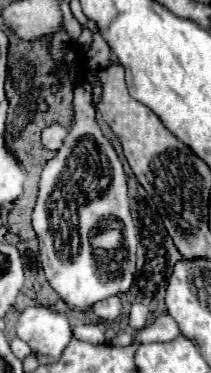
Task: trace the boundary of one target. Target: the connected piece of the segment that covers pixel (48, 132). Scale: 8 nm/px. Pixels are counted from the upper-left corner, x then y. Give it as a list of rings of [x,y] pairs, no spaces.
[[[48,125],[48,127],[42,131],[42,145],[44,145],[46,149],[50,149],[50,151],[56,151],[56,149],[62,145],[66,133],[68,133],[68,131],[66,131],[64,127],[60,127],[60,125]]]

